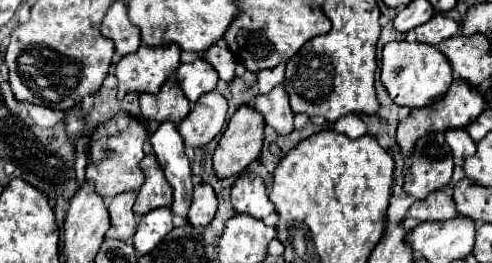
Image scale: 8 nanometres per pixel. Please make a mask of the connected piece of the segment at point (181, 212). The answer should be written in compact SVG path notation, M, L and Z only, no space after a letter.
M165 122L165 124L159 124L157 132L151 136L151 144L165 172L165 178L173 188L171 212L187 220L187 212L191 208L193 186L191 186L191 166L183 152L185 150L183 138L179 136L175 124Z

